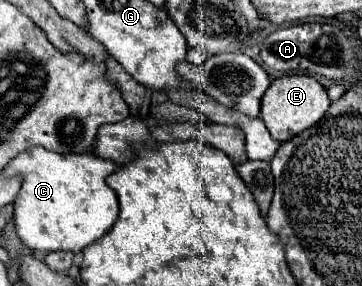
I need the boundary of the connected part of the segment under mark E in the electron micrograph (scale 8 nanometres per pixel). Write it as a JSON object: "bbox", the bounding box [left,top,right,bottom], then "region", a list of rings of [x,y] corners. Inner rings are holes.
{"bbox":[262,75,330,141],"region":[[[282,75],[270,83],[262,97],[262,121],[266,123],[270,135],[276,141],[290,139],[292,135],[298,135],[306,127],[312,127],[312,123],[318,123],[324,117],[324,111],[330,107],[330,99],[326,95],[326,89],[310,75]]]}

